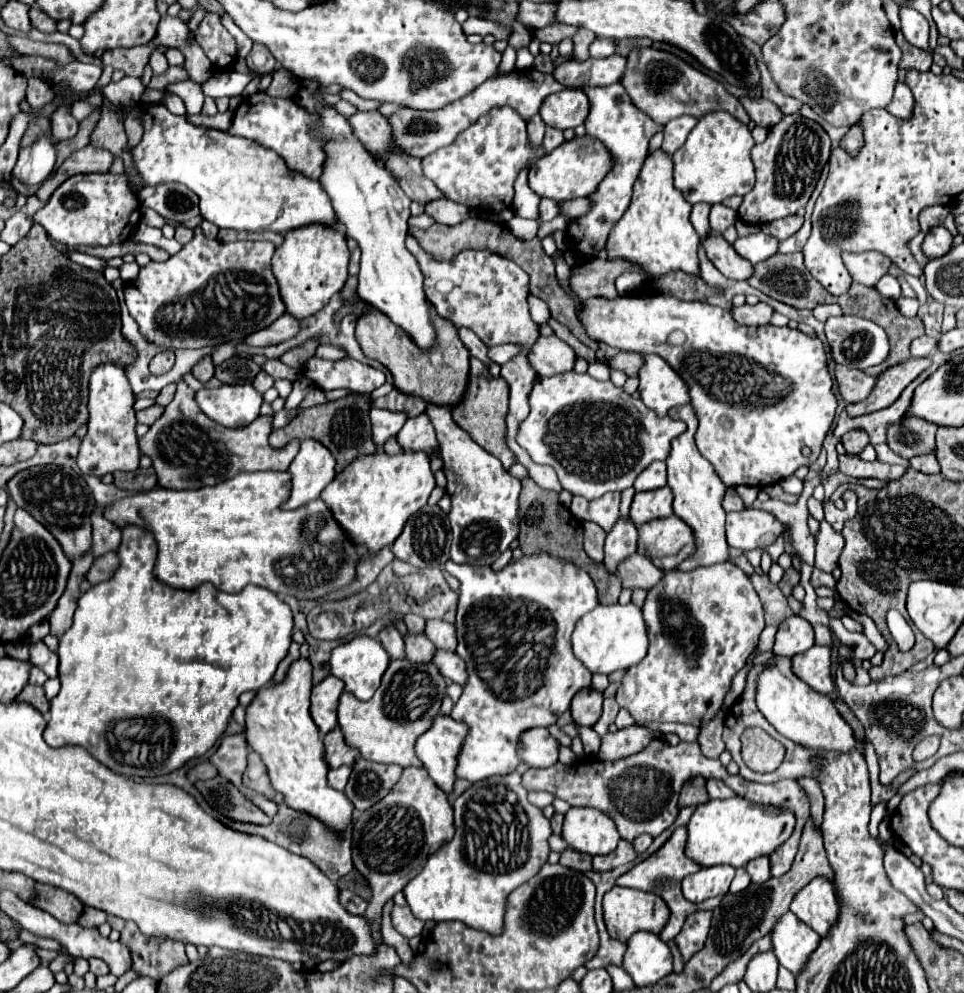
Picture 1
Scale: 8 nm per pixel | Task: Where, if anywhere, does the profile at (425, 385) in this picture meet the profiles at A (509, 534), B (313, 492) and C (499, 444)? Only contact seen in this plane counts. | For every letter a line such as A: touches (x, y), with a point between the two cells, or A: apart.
A: touches (438, 405)
B: apart
C: touches (467, 384)

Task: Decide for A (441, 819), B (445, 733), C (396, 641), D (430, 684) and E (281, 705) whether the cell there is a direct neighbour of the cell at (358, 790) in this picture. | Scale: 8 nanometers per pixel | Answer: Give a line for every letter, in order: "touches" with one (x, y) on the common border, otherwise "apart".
A: touches (383, 796)
B: apart
C: apart
D: touches (381, 762)
E: touches (350, 801)

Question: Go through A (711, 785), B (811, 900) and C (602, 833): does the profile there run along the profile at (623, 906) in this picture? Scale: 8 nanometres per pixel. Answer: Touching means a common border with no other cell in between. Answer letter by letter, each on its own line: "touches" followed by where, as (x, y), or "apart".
A: apart
B: apart
C: apart

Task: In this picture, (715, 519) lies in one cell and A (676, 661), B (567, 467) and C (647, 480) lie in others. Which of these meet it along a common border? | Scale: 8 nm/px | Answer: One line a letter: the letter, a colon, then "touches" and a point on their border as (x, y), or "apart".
A: touches (701, 566)
B: touches (675, 436)
C: touches (666, 472)

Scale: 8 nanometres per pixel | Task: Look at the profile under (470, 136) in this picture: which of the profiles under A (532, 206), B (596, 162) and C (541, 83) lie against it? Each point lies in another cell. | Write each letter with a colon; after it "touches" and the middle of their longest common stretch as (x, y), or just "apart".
A: touches (514, 187)
B: touches (537, 161)
C: touches (475, 122)

